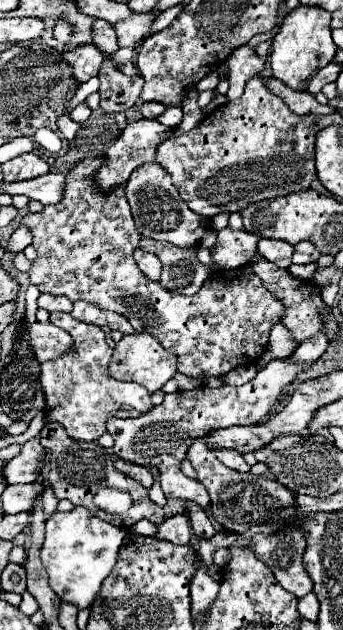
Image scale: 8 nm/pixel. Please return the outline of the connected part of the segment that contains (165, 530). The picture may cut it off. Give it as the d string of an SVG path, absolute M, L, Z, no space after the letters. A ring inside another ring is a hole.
M175 515L175 517L169 517L165 519L159 527L157 527L157 539L165 539L165 541L171 541L171 543L189 543L193 531L191 531L191 523L185 515Z

